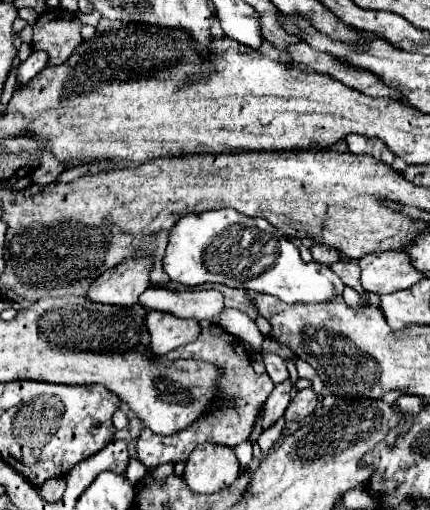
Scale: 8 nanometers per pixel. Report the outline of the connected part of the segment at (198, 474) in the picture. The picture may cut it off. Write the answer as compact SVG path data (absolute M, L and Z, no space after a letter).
M199 445L187 459L183 479L195 493L217 493L239 477L239 461L231 447Z

